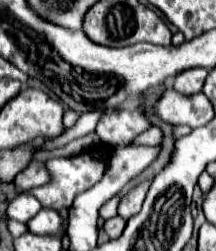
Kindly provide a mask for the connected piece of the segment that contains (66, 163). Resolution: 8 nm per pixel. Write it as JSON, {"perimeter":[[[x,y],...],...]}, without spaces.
{"perimeter":[[[97,144],[97,146],[89,146],[81,154],[69,156],[69,158],[51,158],[51,160],[45,162],[45,166],[47,166],[47,170],[51,174],[51,180],[47,184],[43,184],[43,186],[37,186],[33,190],[23,190],[23,192],[17,192],[17,194],[35,196],[41,202],[43,208],[51,208],[51,210],[71,208],[75,196],[89,190],[91,186],[95,186],[99,182],[99,178],[103,176],[103,172],[107,172],[111,152],[113,152],[111,148],[107,148],[103,144]]]}

